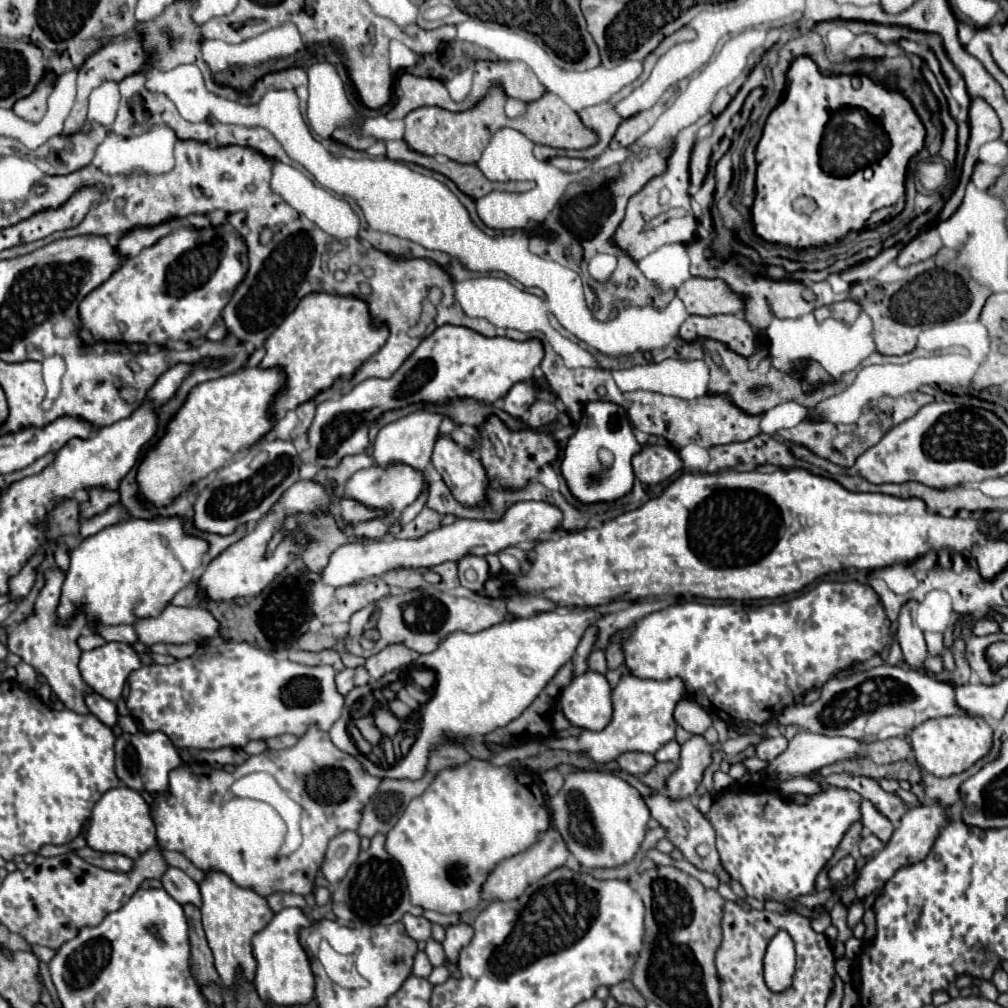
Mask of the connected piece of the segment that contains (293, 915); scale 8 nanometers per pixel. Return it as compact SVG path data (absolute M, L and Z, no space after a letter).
M288 907L288 909L282 909L280 913L276 913L274 919L272 919L262 931L258 931L258 933L252 937L252 953L254 953L254 959L256 959L256 963L258 963L254 985L256 985L258 997L260 997L262 1003L268 1005L268 1007L296 1007L296 1005L308 1005L308 1003L314 999L314 973L312 973L312 969L310 969L308 955L304 953L302 945L298 943L298 929L302 929L302 927L310 927L310 919L308 919L300 909Z

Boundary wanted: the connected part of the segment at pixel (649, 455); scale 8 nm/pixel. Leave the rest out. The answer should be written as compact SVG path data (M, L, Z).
M644 445L638 455L632 459L636 479L646 485L658 485L682 469L678 453L662 445Z

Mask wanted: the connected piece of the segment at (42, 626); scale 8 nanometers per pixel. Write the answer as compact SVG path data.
M56 567L46 573L46 585L36 599L34 615L28 617L24 623L14 625L10 629L6 647L8 647L10 653L22 657L22 661L32 665L38 673L42 673L46 677L52 691L58 695L58 699L64 703L66 709L70 709L74 713L80 713L80 715L88 715L90 711L88 711L86 701L84 701L86 683L84 683L84 679L80 675L80 669L78 669L80 649L76 645L76 639L80 637L80 633L84 629L84 617L80 617L80 621L76 621L76 625L70 625L68 629L56 625L56 605L58 605L62 581L64 581L64 573L58 571Z

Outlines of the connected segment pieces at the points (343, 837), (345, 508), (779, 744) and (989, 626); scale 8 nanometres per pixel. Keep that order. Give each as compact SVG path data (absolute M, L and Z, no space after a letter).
M344 831L330 839L324 863L322 863L322 873L330 883L338 883L348 867L356 861L360 853L360 837L354 831Z
M340 499L338 509L340 509L340 515L342 515L342 521L344 521L344 523L368 521L368 519L380 515L380 511L364 509L364 505L356 505L356 501L348 501L348 499Z
M776 735L776 737L756 745L756 757L764 759L764 761L772 761L776 755L780 755L786 749L786 745L788 745L788 741L782 735Z
M986 617L976 621L974 627L972 627L974 635L990 635L990 633L996 633L996 631L998 631L998 623L992 621L992 619L986 619Z

